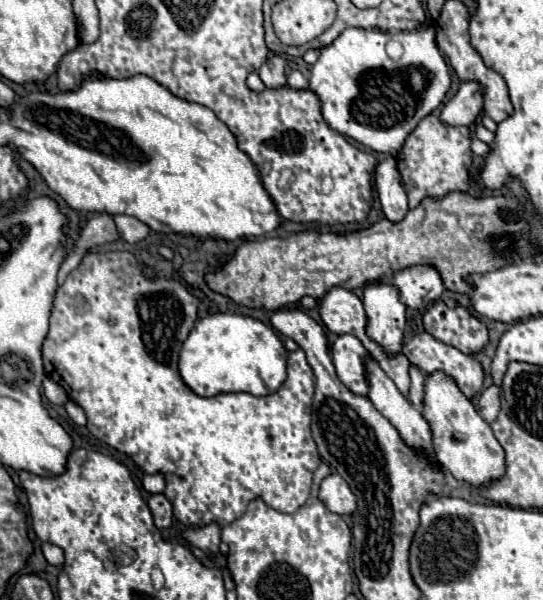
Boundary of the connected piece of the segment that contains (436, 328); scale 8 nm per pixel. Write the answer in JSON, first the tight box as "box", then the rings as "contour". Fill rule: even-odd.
{"box":[423,302,487,354],"contour":[[[435,302],[423,316],[425,330],[437,340],[455,346],[457,350],[471,354],[479,352],[479,340],[485,340],[487,328],[463,306],[447,308],[443,302]]]}

